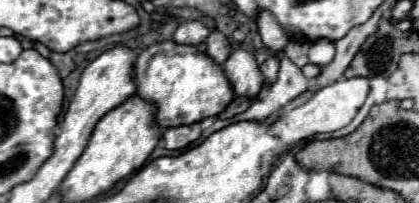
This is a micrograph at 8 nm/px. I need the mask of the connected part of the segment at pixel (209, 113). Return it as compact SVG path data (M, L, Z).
M175 41L153 43L137 55L135 83L137 95L157 105L157 123L163 129L217 117L235 99L233 85L219 63L207 53L199 53L197 47L179 45Z

